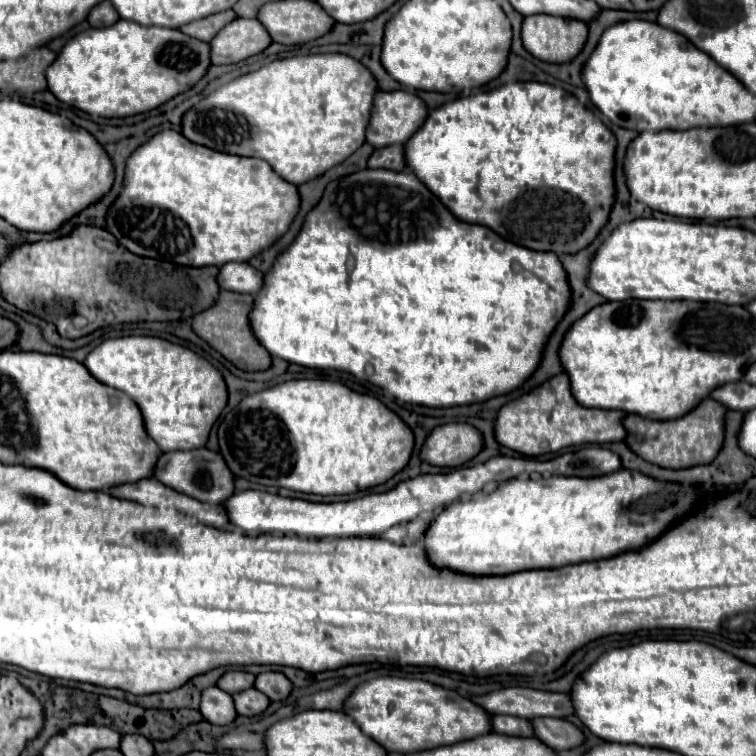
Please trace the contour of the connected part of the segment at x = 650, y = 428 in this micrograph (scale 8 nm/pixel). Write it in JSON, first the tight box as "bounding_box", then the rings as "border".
{"bounding_box":[624,398,726,468],"border":[[[706,398],[698,408],[680,416],[676,420],[648,420],[638,414],[628,414],[624,418],[624,426],[628,428],[626,444],[644,460],[658,464],[662,468],[688,468],[698,464],[710,464],[724,444],[724,424],[726,424],[724,404]]]}

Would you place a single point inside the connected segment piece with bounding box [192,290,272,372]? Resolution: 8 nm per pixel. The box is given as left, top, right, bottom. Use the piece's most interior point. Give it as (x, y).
(226, 326)

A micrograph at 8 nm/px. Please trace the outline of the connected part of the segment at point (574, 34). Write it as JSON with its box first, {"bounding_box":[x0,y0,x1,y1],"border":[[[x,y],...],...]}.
{"bounding_box":[522,14,588,64],"border":[[[550,14],[526,16],[522,24],[524,48],[538,60],[564,64],[578,56],[588,40],[586,22]]]}

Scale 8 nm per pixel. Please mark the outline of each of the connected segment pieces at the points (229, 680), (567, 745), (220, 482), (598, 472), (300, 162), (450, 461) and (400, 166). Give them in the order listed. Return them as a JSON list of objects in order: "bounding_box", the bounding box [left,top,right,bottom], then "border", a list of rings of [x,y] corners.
[{"bounding_box":[218,670,256,694],"border":[[[232,670],[232,672],[226,672],[220,678],[218,688],[222,688],[224,692],[230,692],[230,694],[238,694],[238,692],[244,692],[244,690],[252,688],[254,686],[254,680],[256,680],[256,676],[250,674],[250,672]]]},{"bounding_box":[532,718,586,750],"border":[[[536,718],[532,720],[532,724],[536,730],[536,736],[554,750],[570,750],[570,748],[582,746],[586,740],[584,732],[568,720]]]},{"bounding_box":[156,448,234,504],"border":[[[198,448],[190,452],[166,452],[160,456],[156,474],[158,480],[162,480],[166,486],[172,486],[174,490],[188,494],[196,500],[210,502],[210,504],[220,504],[228,496],[234,494],[234,474],[226,466],[224,458],[218,452],[212,452],[208,448]]]},{"bounding_box":[538,446,620,478],"border":[[[598,446],[582,448],[578,452],[568,452],[558,458],[538,462],[538,472],[550,472],[550,474],[562,474],[562,476],[580,476],[580,478],[592,478],[592,476],[604,476],[610,472],[616,472],[620,468],[620,458]]]},{"bounding_box":[182,54,380,186],"border":[[[310,54],[276,60],[256,72],[244,74],[184,114],[182,134],[218,152],[252,156],[266,160],[284,180],[300,186],[322,176],[326,170],[344,162],[366,142],[374,96],[380,92],[370,70],[346,54]]]},{"bounding_box":[422,424,484,468],"border":[[[444,424],[432,430],[422,446],[422,460],[456,468],[470,462],[484,448],[484,436],[472,424]]]},{"bounding_box":[368,146,406,172],"border":[[[386,146],[380,150],[374,150],[374,154],[368,160],[370,168],[386,168],[386,170],[396,170],[402,172],[406,170],[404,162],[404,146]]]}]

